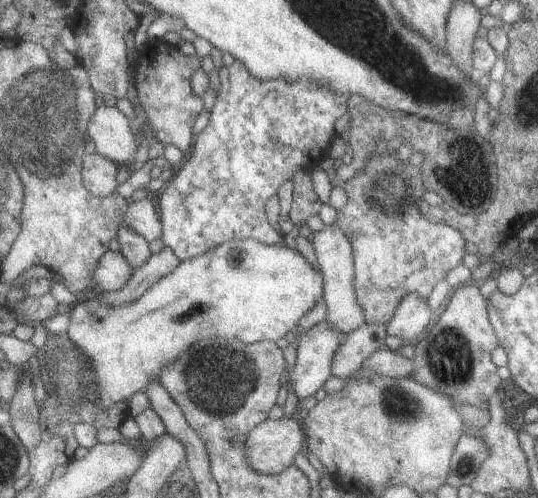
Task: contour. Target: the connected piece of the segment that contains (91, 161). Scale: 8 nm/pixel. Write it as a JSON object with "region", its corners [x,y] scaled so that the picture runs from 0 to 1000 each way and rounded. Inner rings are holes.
{"region":[[[180,305],[156,321],[156,365],[164,382],[180,394],[201,394],[217,380],[217,331]]]}

